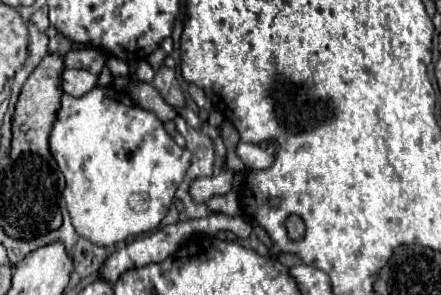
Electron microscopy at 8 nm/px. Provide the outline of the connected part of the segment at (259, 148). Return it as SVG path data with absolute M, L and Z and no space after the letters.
M238 143L236 153L240 155L240 159L244 161L244 165L248 169L268 169L272 167L274 161L274 145L252 145L252 143Z

